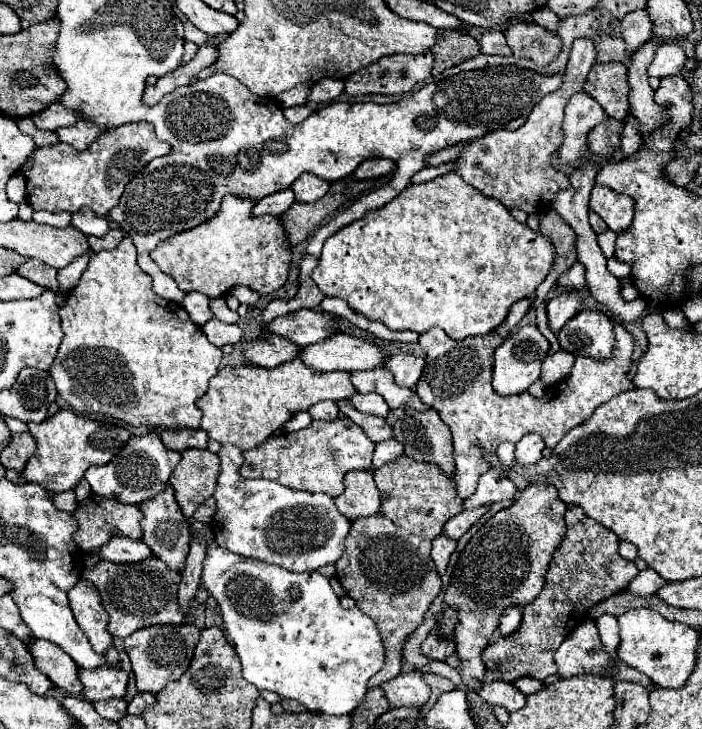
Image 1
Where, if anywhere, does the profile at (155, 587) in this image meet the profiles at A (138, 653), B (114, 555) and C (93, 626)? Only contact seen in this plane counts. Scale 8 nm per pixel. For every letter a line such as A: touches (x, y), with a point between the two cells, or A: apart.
A: touches (155, 625)
B: touches (125, 563)
C: touches (101, 603)

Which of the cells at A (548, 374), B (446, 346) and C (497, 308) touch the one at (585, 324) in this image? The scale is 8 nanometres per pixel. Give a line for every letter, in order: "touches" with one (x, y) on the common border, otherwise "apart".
A: touches (568, 351)
B: touches (606, 359)
C: apart

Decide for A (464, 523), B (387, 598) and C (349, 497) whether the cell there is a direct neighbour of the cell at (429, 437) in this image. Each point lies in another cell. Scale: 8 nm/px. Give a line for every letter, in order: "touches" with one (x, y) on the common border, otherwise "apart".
A: apart
B: touches (429, 461)
C: apart

